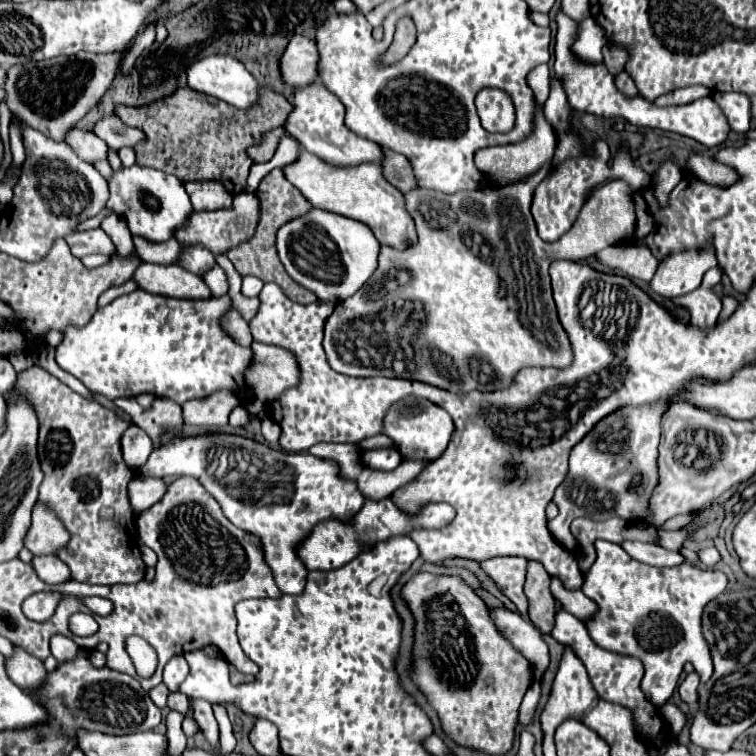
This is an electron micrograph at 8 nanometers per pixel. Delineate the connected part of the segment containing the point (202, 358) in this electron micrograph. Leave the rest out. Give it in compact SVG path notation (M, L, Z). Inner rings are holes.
M137 289L129 295L113 299L105 307L99 307L87 325L67 327L63 331L63 341L57 345L55 361L61 369L75 375L89 391L101 393L111 401L119 397L131 399L141 393L151 393L155 397L165 397L183 405L185 401L203 399L221 389L227 389L241 403L249 403L255 395L245 375L253 367L253 349L235 343L235 339L221 327L221 317L227 315L229 309L229 295L191 301L153 295L149 291Z

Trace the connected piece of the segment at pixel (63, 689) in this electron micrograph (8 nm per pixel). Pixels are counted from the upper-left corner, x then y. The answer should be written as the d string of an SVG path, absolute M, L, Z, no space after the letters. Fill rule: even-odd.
M81 651L81 655L75 661L61 663L47 677L45 687L31 695L49 709L51 721L57 721L57 727L65 725L65 729L71 731L73 727L85 727L91 731L111 735L129 735L149 731L161 723L159 707L141 689L137 679L133 679L127 673L109 671L109 667L93 667L87 657L87 651Z

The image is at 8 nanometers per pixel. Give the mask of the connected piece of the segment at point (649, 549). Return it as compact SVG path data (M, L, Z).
M624 541L621 546L633 559L657 567L680 565L685 558L678 551L669 551L661 546L639 541Z

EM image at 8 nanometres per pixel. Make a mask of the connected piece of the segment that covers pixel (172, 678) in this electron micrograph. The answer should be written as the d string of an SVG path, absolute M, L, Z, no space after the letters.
M177 655L173 659L169 659L169 663L163 669L163 683L169 687L169 691L177 691L179 683L187 677L189 673L189 665L185 661L183 655Z

